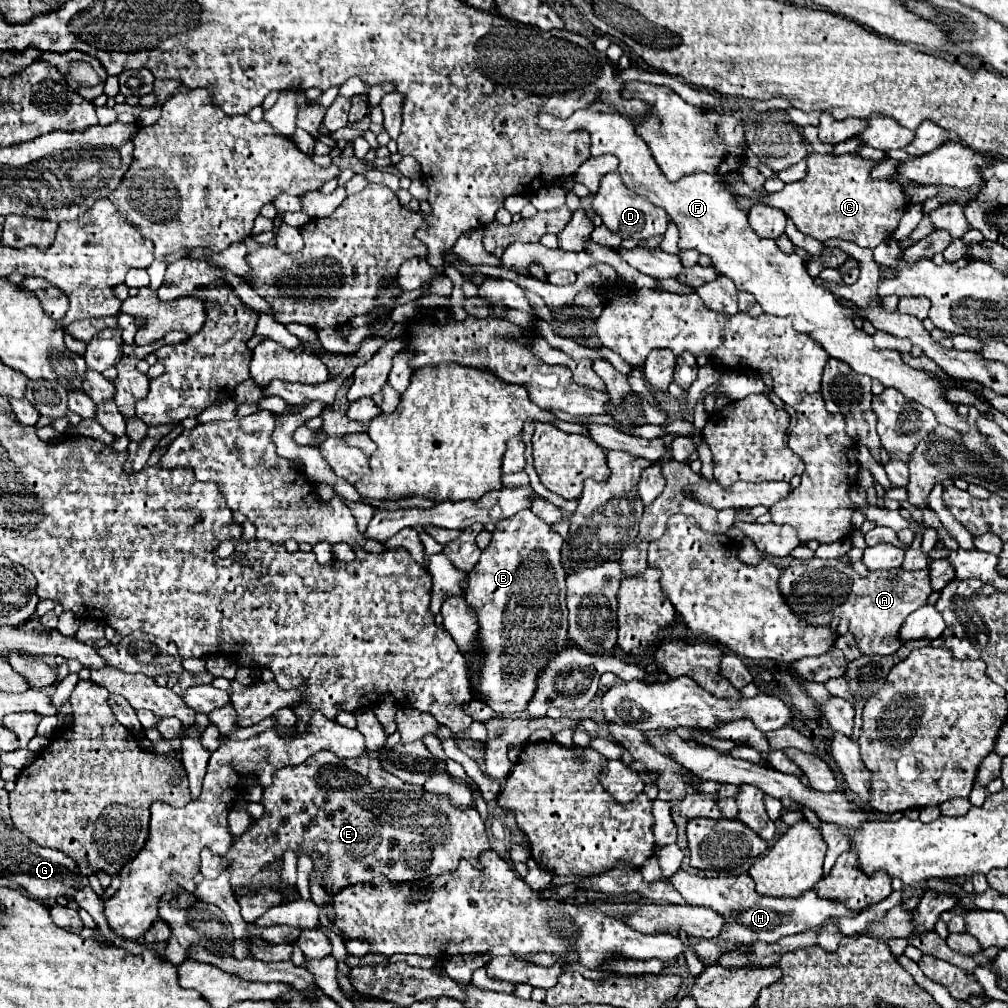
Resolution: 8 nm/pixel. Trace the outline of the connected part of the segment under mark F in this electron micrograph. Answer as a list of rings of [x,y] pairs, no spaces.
[[[594,102],[588,108],[576,112],[576,116],[570,118],[570,132],[574,130],[586,130],[590,134],[592,156],[616,154],[616,158],[620,158],[618,170],[624,184],[668,212],[670,220],[678,226],[680,232],[680,250],[698,250],[700,254],[710,256],[710,266],[718,274],[732,278],[738,290],[746,290],[756,296],[756,302],[766,314],[792,314],[796,330],[814,338],[814,342],[818,342],[832,358],[846,362],[858,374],[880,380],[886,388],[896,388],[908,400],[930,408],[940,424],[950,426],[962,434],[964,446],[968,450],[976,452],[984,462],[998,468],[996,452],[986,442],[986,436],[982,436],[976,426],[968,422],[968,418],[962,418],[952,404],[942,400],[942,386],[938,384],[938,380],[930,378],[922,370],[914,370],[904,364],[900,360],[900,352],[896,350],[872,348],[872,338],[864,330],[858,330],[852,318],[846,318],[846,306],[842,306],[828,290],[814,284],[814,280],[806,272],[804,260],[798,254],[788,256],[778,250],[774,240],[758,238],[758,234],[754,234],[746,212],[738,206],[738,202],[734,202],[730,190],[722,184],[722,178],[698,172],[682,176],[676,182],[668,182],[666,176],[658,170],[658,164],[654,162],[654,156],[650,154],[646,142],[634,132],[632,122],[604,102]]]

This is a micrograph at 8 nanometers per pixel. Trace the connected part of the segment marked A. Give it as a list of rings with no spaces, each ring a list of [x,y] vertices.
[[[792,560],[792,564],[782,572],[780,590],[790,604],[790,608],[810,624],[830,624],[836,618],[850,620],[850,632],[858,642],[862,654],[896,654],[902,646],[898,632],[902,622],[920,606],[926,604],[932,594],[928,568],[908,572],[904,568],[886,570],[886,574],[868,572],[860,576],[848,564],[840,560]]]

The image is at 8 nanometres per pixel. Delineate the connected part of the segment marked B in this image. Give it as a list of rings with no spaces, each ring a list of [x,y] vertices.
[[[520,510],[512,518],[496,524],[492,532],[490,546],[482,550],[480,562],[470,572],[468,590],[464,594],[466,602],[476,610],[480,622],[480,646],[484,656],[484,666],[480,672],[478,692],[486,698],[486,704],[506,718],[516,718],[526,710],[534,688],[536,676],[566,646],[568,632],[568,608],[566,608],[566,572],[560,562],[562,538],[550,524],[542,522],[532,510]]]

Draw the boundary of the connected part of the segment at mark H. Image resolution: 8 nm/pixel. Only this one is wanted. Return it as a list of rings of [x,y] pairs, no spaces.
[[[684,870],[676,872],[670,880],[672,886],[684,896],[684,900],[692,906],[704,906],[720,912],[726,916],[726,930],[720,934],[720,940],[728,944],[736,942],[778,942],[784,936],[806,932],[812,928],[818,928],[830,918],[852,918],[854,914],[862,910],[852,910],[840,902],[824,900],[820,898],[814,890],[808,890],[806,894],[800,894],[798,898],[770,898],[770,896],[760,896],[754,888],[754,882],[748,874],[740,874],[736,878],[702,878],[694,874],[686,874]]]

